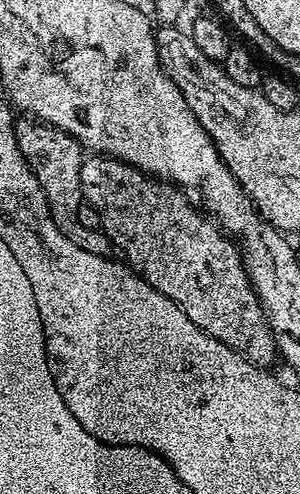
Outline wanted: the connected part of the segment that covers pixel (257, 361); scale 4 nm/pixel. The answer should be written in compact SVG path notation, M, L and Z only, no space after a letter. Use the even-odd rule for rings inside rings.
M89 155L81 162L79 193L83 201L99 213L101 232L116 248L118 245L129 256L128 264L133 272L152 289L159 290L167 299L180 305L187 319L195 323L195 327L219 339L219 343L236 349L255 366L269 367L273 360L278 360L277 340L265 322L265 313L257 302L257 293L245 273L238 248L204 212L196 213L189 206L189 201L185 198L188 196L182 190L172 183L162 183L148 173L142 173L132 165L125 165L111 157Z

